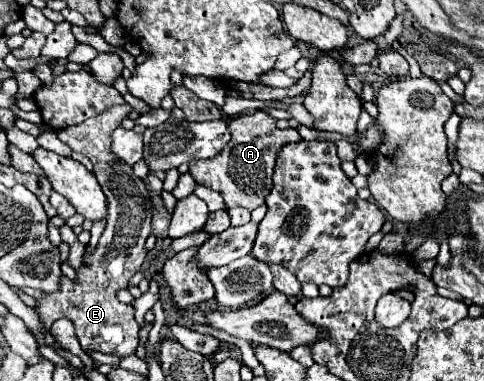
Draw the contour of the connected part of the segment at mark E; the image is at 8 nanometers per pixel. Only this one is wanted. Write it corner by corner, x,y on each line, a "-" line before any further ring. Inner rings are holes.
120,104
104,110
102,114
86,120
84,124
64,128
58,132
58,138
68,144
74,152
84,154
94,164
94,176
98,184
102,186
106,200
108,200
108,216
106,216
106,228
96,244
96,248
82,258
82,266
76,270
76,282
70,282
66,276
62,276
62,286
48,294
38,290
28,290
38,300
38,314
46,328
50,328
58,318
68,318
74,322
76,336
80,340
80,346
86,352
104,352
114,354
118,358
130,356
138,348
138,332
140,326
134,320
134,308
128,304
122,304
116,298
116,292
120,288
128,288
130,278
140,270
144,258
146,258
146,238
150,236
150,220
152,220
152,202
150,192
138,176
134,176
132,166
124,164
122,160
116,160
116,156
110,152
112,148
112,132
114,128
120,128
122,120
132,112
130,104

